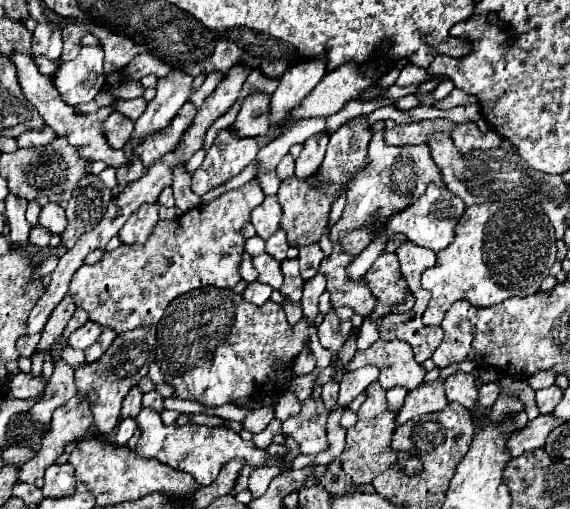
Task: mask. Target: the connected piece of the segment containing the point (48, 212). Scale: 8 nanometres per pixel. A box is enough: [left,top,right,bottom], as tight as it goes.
[39,203,67,235]

